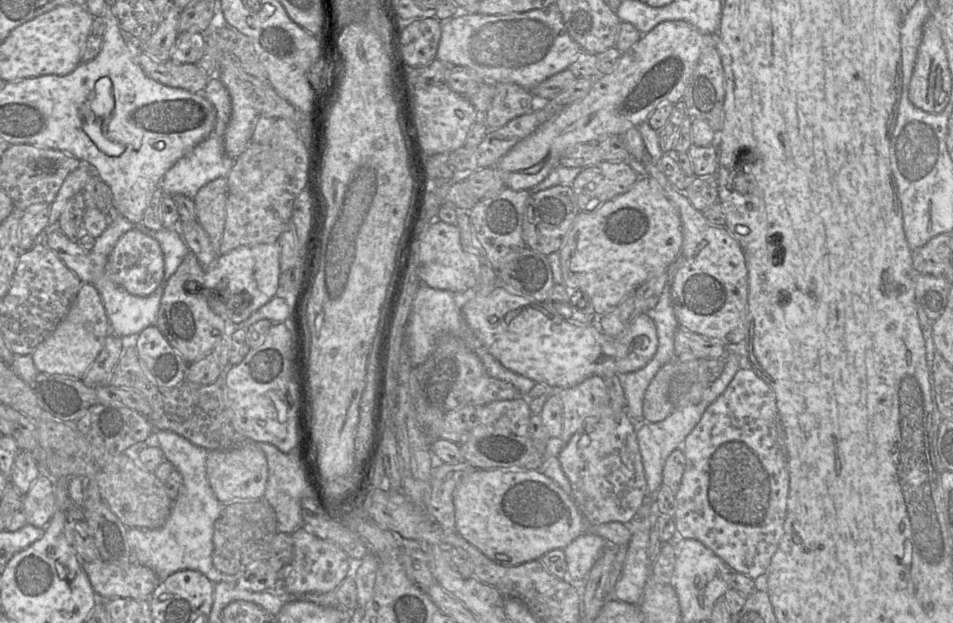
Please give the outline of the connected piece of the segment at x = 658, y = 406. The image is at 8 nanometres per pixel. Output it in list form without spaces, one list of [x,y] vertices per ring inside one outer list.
[[[676,359],[664,364],[648,385],[643,400],[645,422],[661,422],[674,410],[670,400],[670,384],[675,371]]]

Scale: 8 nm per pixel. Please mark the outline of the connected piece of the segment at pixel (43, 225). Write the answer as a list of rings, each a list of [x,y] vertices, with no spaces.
[[[33,205],[20,214],[19,242],[22,251],[29,250],[49,227],[50,205]]]

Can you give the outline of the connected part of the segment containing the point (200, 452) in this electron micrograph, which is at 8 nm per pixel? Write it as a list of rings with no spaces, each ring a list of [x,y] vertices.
[[[156,428],[142,446],[160,447],[165,460],[171,462],[182,474],[183,485],[162,527],[158,529],[127,527],[128,541],[131,553],[135,555],[135,562],[153,570],[160,581],[181,570],[195,570],[205,575],[213,584],[236,583],[240,575],[221,573],[214,567],[212,561],[214,524],[224,504],[216,498],[207,478],[206,459],[211,450],[196,446],[171,430]]]

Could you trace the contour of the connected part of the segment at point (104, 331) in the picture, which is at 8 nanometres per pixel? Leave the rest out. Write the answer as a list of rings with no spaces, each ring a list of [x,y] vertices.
[[[85,282],[66,316],[32,353],[33,362],[39,372],[83,378],[110,333],[110,324],[101,296],[94,284]]]

